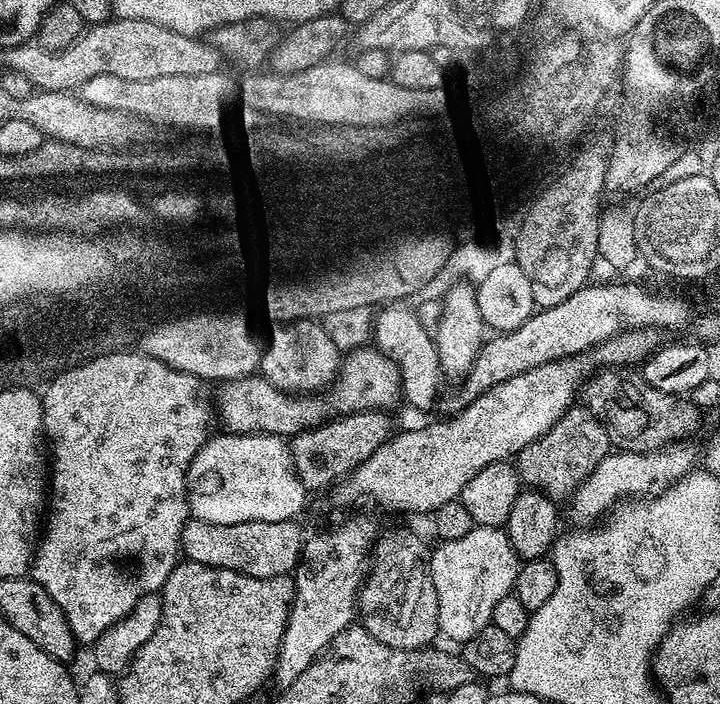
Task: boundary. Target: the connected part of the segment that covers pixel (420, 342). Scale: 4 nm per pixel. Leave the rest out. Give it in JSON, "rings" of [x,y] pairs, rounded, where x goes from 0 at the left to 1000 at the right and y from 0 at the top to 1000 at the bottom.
{"rings":[[[533,435],[519,449],[519,489],[535,506],[540,506],[556,533],[556,554],[560,567],[572,580],[594,580],[606,568],[606,555],[614,544],[606,484],[601,473],[589,467],[589,460],[567,435]]]}

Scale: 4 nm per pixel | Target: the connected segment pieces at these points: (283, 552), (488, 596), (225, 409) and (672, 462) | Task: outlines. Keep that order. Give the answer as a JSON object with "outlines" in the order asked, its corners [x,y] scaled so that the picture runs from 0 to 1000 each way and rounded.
{"outlines":[[[[267,736],[256,746],[256,757],[250,760],[250,770],[254,788],[268,801],[325,810],[347,821],[381,821],[401,817],[417,798],[417,784],[422,778],[425,756],[421,756],[414,746],[411,739],[393,739],[392,741],[331,741],[325,747],[303,747],[301,744],[282,744],[278,739]]],[[[658,747],[646,763],[604,776],[596,786],[594,813],[610,855],[610,899],[643,915],[682,885],[686,861],[710,845],[722,794],[708,776],[704,757],[693,750]]],[[[360,531],[313,540],[297,563],[297,585],[322,616],[368,614],[371,619],[404,622],[413,614],[425,614],[451,595],[450,574],[433,560],[407,560],[386,554]]],[[[932,632],[915,642],[857,641],[846,643],[844,649],[821,670],[808,690],[804,692],[804,696],[792,707],[792,730],[796,739],[803,743],[799,746],[821,746],[817,743],[831,734],[831,737],[835,737],[858,713],[856,710],[861,707],[915,703],[924,695],[933,692],[947,678],[963,669],[965,653],[968,658],[969,642],[967,645],[961,635],[953,632]]]]}

